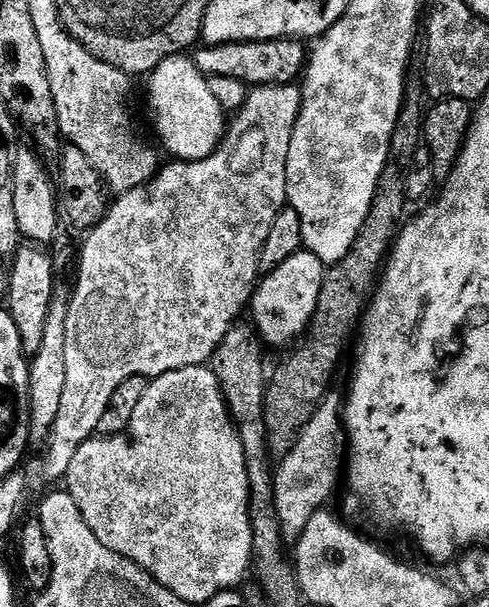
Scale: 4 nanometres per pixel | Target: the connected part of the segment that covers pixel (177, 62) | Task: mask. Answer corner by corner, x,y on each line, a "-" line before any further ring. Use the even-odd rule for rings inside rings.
190,57
165,59
156,70
151,71
146,82
147,106
151,109
151,122
159,137
158,145
164,151
167,149
172,159
196,162
205,160
219,149
229,130
229,114
217,96
213,96
207,75
196,68

